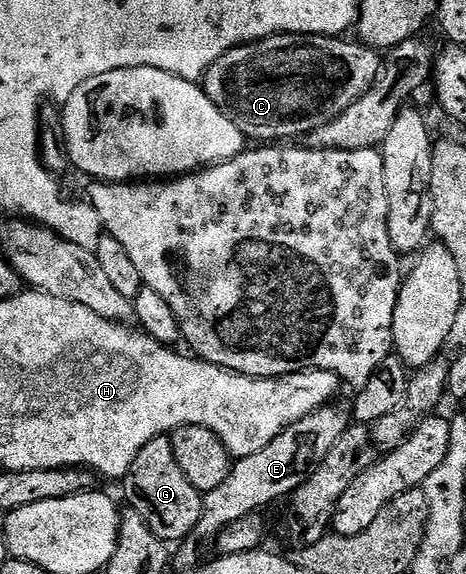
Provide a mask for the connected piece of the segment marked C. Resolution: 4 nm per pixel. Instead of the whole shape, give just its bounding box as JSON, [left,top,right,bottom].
[201,33,381,143]

